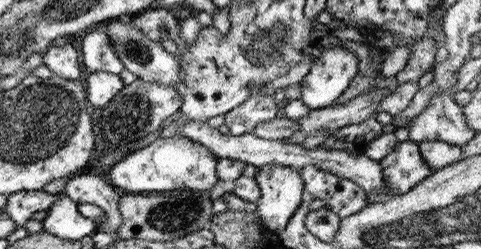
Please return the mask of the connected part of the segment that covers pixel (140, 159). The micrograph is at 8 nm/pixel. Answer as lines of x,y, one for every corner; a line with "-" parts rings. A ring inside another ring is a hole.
182,136
169,139
158,138
151,145
144,146
131,155
121,159
109,169
109,183
123,193
139,194
141,191
173,192
175,190
191,190
209,193
217,183
217,166
219,158
200,143
195,143

